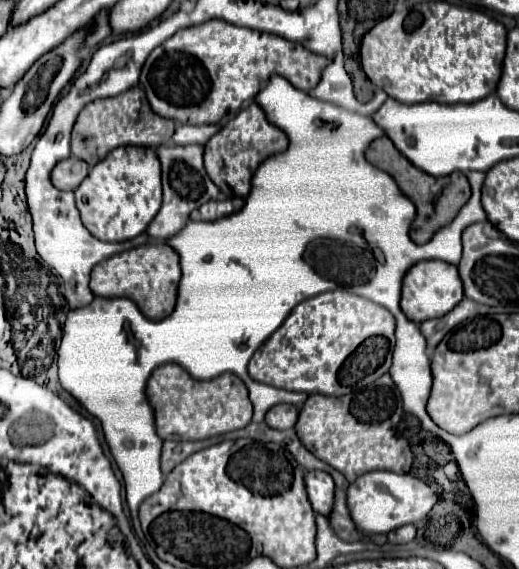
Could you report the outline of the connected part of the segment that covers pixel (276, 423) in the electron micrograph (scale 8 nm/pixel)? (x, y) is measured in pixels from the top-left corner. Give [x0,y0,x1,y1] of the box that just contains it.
[266,405,300,429]

